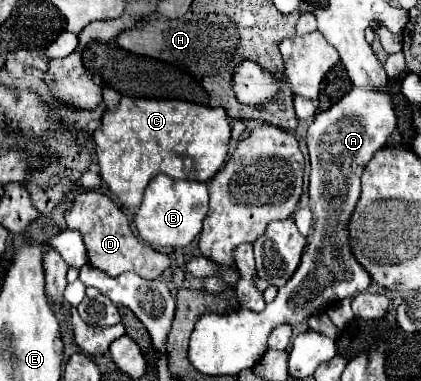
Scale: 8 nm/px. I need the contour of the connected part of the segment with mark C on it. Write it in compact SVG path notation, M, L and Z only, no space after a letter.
M122 97L116 109L110 109L102 117L102 129L94 131L96 157L100 157L100 173L108 189L120 199L126 209L138 209L142 203L144 189L150 179L160 173L170 175L172 179L184 181L210 181L226 163L228 145L230 145L230 117L220 107L196 105L180 99L140 99L140 97Z

